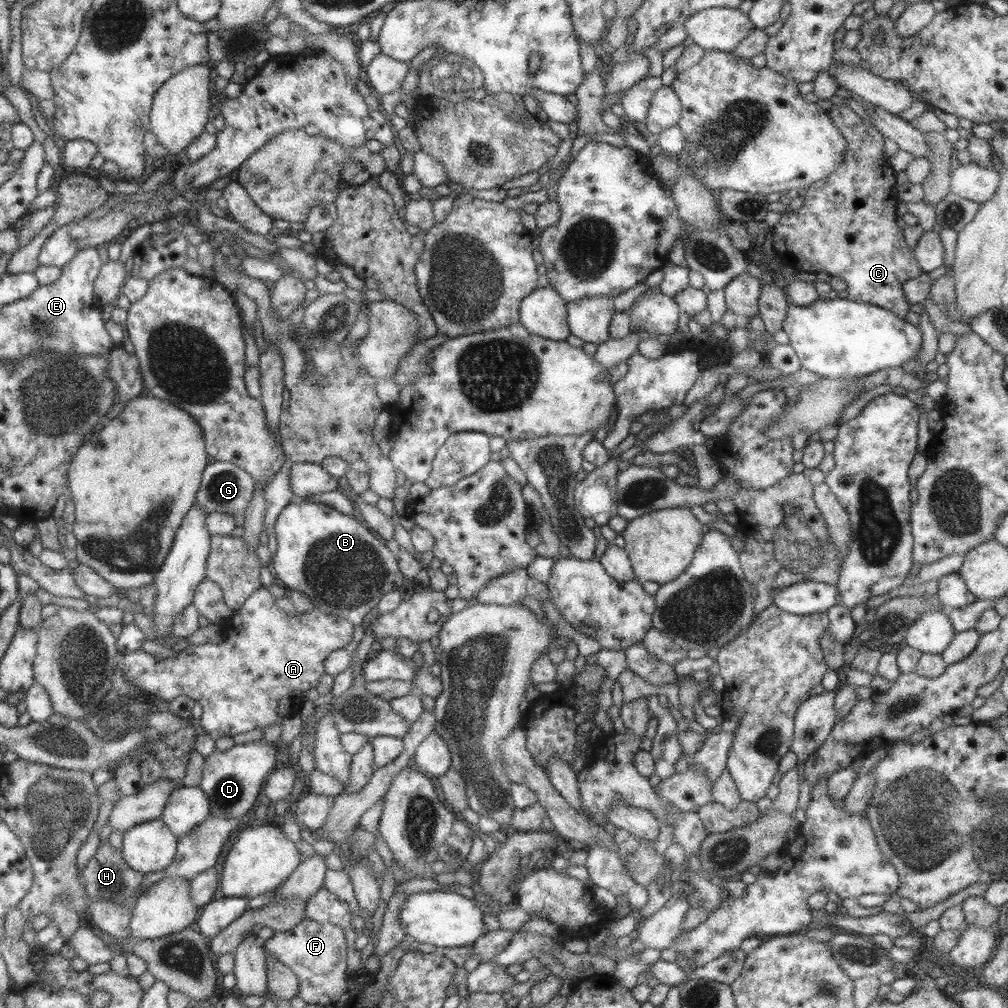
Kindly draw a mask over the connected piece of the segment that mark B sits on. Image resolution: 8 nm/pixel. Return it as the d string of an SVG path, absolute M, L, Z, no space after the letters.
M294 499L277 515L273 529L276 550L271 554L269 567L276 582L286 590L302 592L309 597L316 609L325 614L343 617L353 626L364 625L368 611L376 607L381 596L398 589L403 582L396 555L387 549L386 543L353 516L342 514L324 503Z

